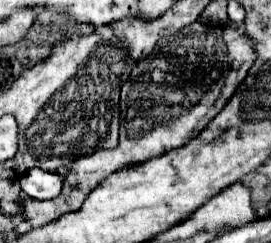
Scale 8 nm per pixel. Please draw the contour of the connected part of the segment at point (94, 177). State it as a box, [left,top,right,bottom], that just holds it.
[24,21,254,227]

